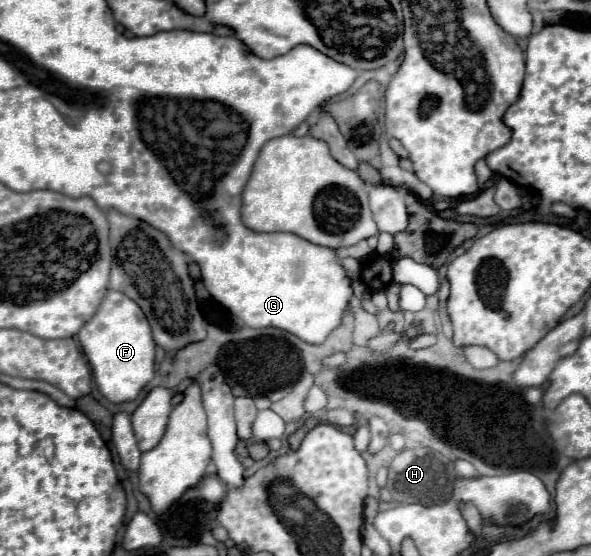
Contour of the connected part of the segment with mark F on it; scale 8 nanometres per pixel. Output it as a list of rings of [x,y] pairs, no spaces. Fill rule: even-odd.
[[[107,291],[99,309],[77,333],[99,393],[111,403],[133,401],[155,373],[155,341],[143,311],[125,293]]]

